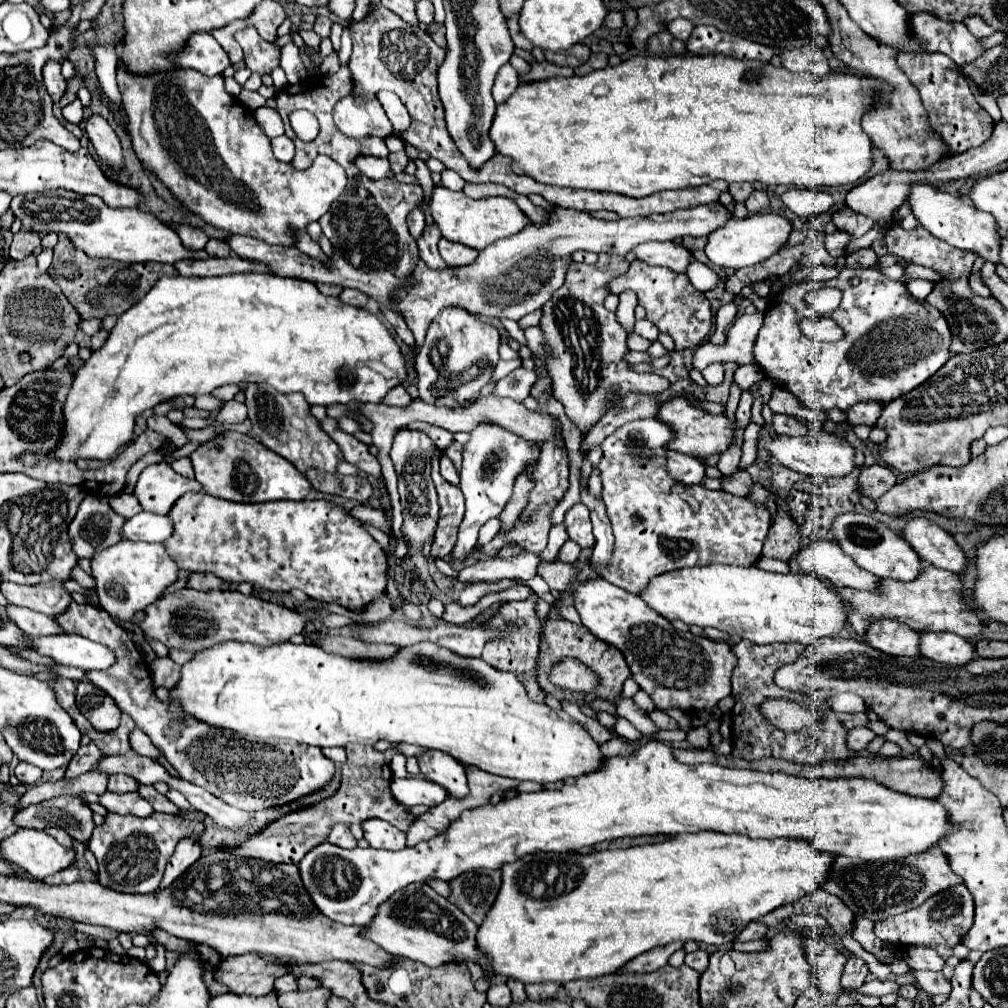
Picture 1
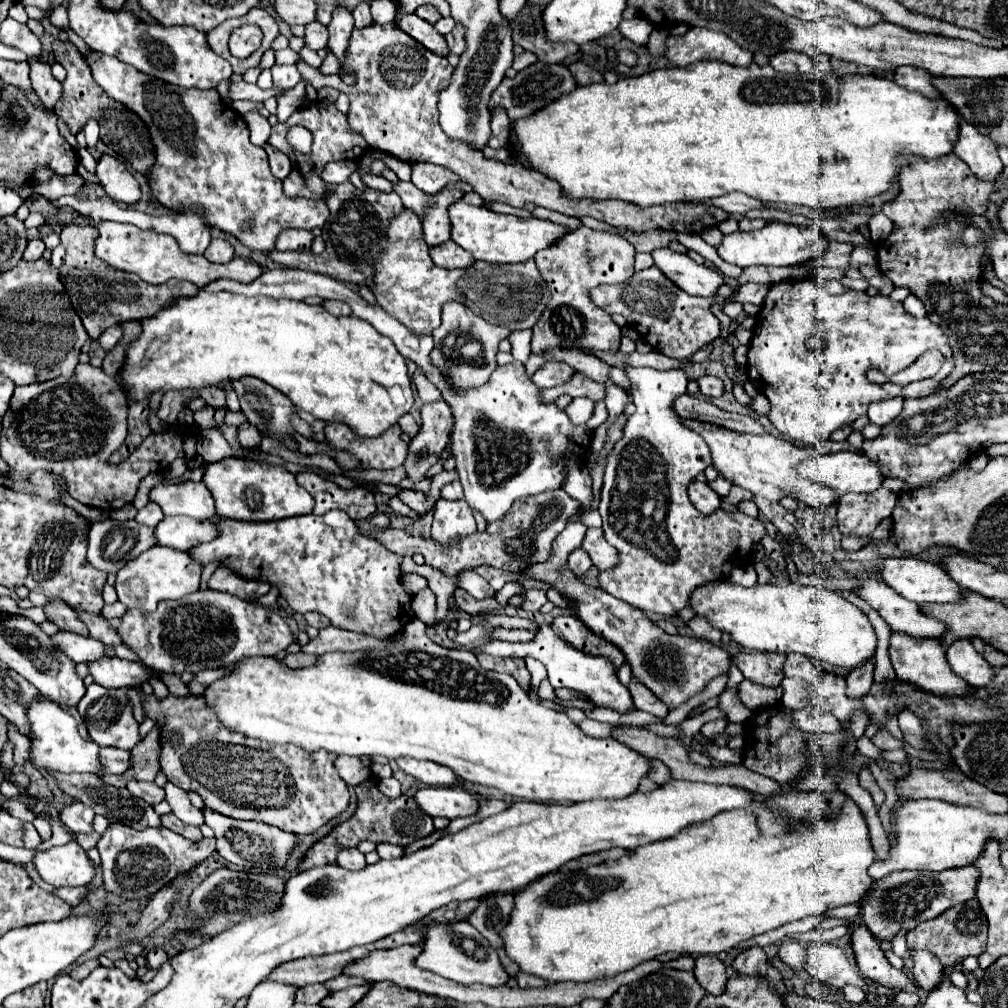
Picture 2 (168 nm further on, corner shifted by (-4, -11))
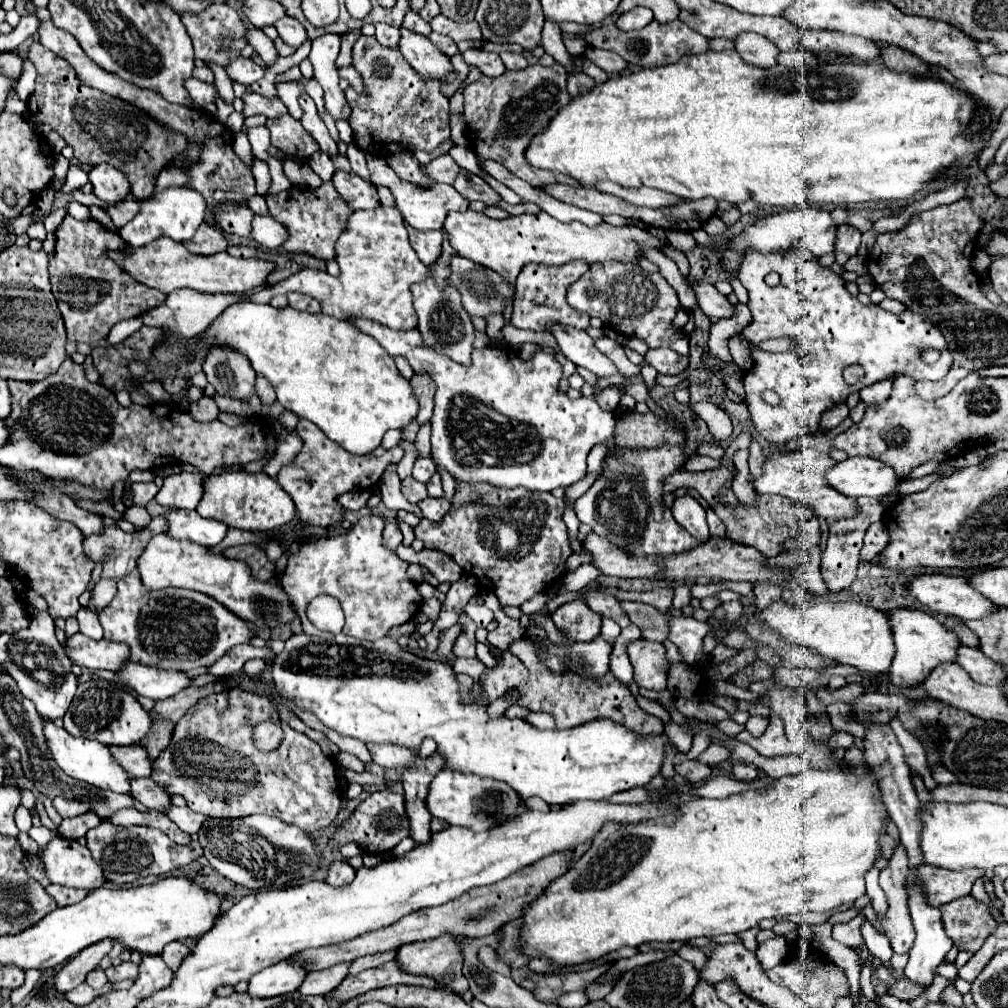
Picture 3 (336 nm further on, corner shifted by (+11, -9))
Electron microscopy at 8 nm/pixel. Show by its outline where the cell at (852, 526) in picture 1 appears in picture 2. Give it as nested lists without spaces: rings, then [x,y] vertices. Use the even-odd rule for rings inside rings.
[[[916,556],[910,558],[876,558],[876,568],[878,568],[878,576],[892,588],[896,590],[900,596],[904,596],[906,600],[912,602],[938,602],[938,604],[946,604],[946,602],[956,602],[962,596],[962,588],[938,566],[932,562],[924,562]]]

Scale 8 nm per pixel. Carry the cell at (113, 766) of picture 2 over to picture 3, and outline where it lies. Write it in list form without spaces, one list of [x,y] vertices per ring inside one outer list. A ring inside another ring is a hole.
[[[113,746],[111,748],[115,760],[125,768],[129,770],[131,776],[135,778],[141,778],[141,776],[151,776],[153,772],[153,760],[149,758],[147,750],[143,746]]]

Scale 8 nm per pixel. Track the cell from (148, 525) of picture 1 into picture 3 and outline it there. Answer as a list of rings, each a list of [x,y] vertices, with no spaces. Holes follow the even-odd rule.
[[[195,510],[167,512],[167,524],[169,524],[167,532],[169,536],[179,540],[191,540],[203,546],[215,546],[227,534],[227,526],[223,522],[201,518]]]

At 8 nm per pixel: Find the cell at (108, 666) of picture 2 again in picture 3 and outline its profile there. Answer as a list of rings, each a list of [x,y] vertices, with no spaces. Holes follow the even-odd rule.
[[[129,662],[119,676],[133,686],[141,696],[151,700],[165,700],[181,692],[191,684],[191,678],[185,672],[177,670],[159,670],[151,666],[141,666],[137,662]]]

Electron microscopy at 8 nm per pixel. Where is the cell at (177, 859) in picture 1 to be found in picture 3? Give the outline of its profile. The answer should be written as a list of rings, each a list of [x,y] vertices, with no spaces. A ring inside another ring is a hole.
[[[103,940],[97,942],[89,948],[85,948],[81,954],[77,954],[75,958],[71,958],[57,974],[55,974],[55,990],[61,990],[61,994],[73,990],[75,986],[79,986],[81,982],[85,982],[85,976],[101,962],[103,956],[109,954],[111,946],[115,942],[113,940]]]

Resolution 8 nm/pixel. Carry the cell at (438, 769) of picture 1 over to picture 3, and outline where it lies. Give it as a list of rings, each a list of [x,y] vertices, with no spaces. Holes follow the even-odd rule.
[[[373,744],[367,748],[373,756],[373,762],[383,768],[403,770],[409,766],[409,762],[415,760],[415,754],[411,750],[405,750],[405,746],[397,746],[397,744]]]

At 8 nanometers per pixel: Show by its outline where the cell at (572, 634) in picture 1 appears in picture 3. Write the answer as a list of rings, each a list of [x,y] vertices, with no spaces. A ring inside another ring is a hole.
[[[581,598],[559,606],[551,618],[575,642],[589,642],[601,634],[601,614],[593,612]]]

